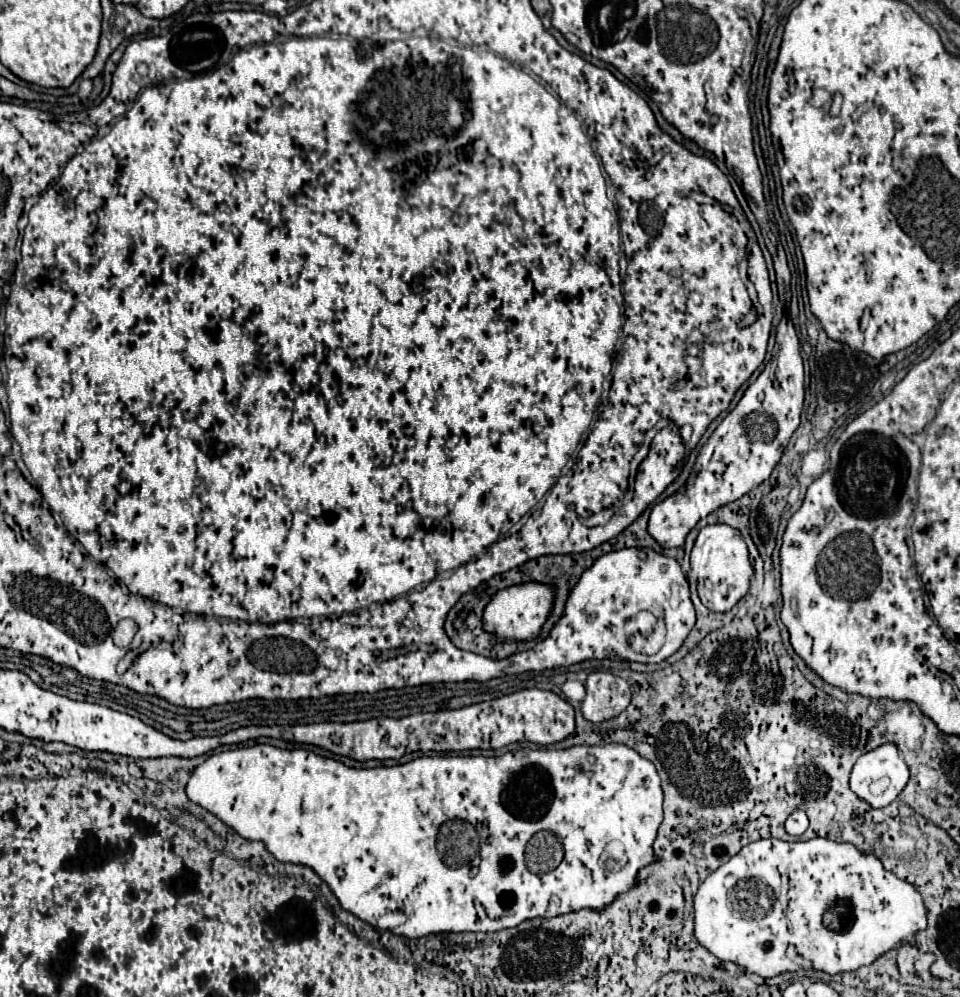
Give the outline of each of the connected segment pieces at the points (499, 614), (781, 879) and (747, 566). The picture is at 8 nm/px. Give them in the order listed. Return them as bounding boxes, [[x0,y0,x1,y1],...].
[[481,581,555,641],[695,839,925,977],[689,523,753,613]]

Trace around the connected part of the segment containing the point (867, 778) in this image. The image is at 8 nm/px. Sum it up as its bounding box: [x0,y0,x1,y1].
[849,743,909,809]

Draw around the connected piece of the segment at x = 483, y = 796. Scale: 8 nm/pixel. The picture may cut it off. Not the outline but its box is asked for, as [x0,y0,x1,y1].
[187,745,663,939]

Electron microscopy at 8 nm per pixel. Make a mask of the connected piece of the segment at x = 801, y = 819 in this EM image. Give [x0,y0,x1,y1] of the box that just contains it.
[785,811,809,835]

